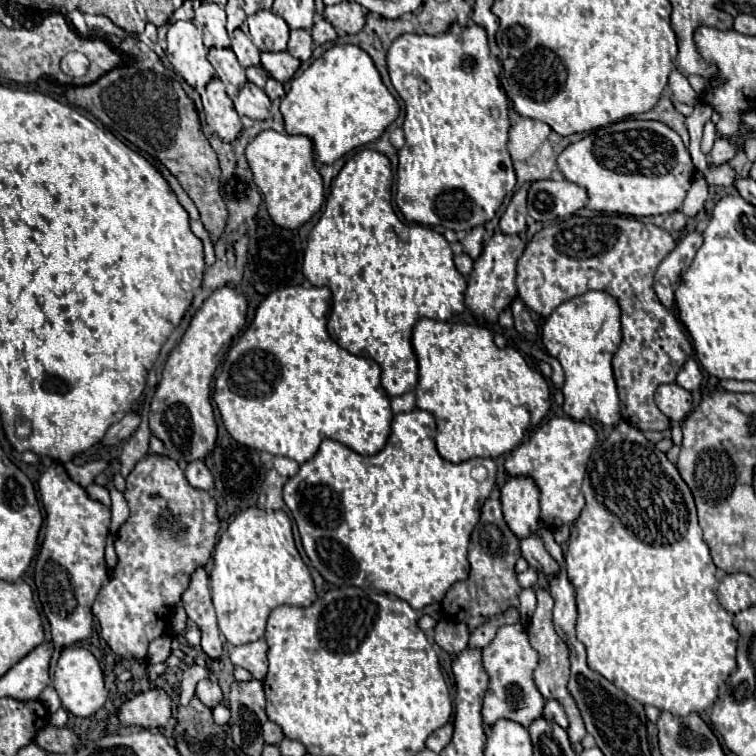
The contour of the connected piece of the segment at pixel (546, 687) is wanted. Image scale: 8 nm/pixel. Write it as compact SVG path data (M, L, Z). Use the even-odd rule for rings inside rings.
M537 589L537 607L535 607L535 613L533 613L533 617L529 619L529 623L525 627L533 649L537 649L537 653L541 657L541 663L535 669L535 683L537 683L537 687L539 687L539 691L541 691L541 695L545 699L555 699L555 701L559 701L563 705L563 709L567 713L567 719L569 719L569 729L567 729L569 739L571 739L571 743L579 743L587 735L587 731L585 731L581 713L577 709L577 703L573 701L571 693L567 691L567 681L569 681L569 649L567 649L565 641L555 633L551 611L553 611L551 595L545 589Z

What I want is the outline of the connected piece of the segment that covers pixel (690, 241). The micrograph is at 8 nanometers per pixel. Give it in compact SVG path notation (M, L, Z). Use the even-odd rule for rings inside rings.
M693 231L687 233L687 237L683 237L679 241L679 245L661 261L657 273L655 273L655 293L659 297L659 301L669 309L673 307L675 299L673 293L681 283L681 275L689 269L697 249L701 247L701 233Z

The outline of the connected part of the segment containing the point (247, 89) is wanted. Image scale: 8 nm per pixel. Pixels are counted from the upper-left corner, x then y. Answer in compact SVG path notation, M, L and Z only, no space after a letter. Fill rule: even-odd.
M247 83L235 101L235 109L241 117L251 117L251 119L267 119L269 117L269 97L265 95L263 89L259 89L253 83Z

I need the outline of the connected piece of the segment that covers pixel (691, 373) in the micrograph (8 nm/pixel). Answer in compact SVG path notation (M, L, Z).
M693 359L685 361L685 365L677 373L677 385L687 389L687 391L691 391L691 393L701 389L701 385L703 385L703 373L701 373L697 361L693 361Z

